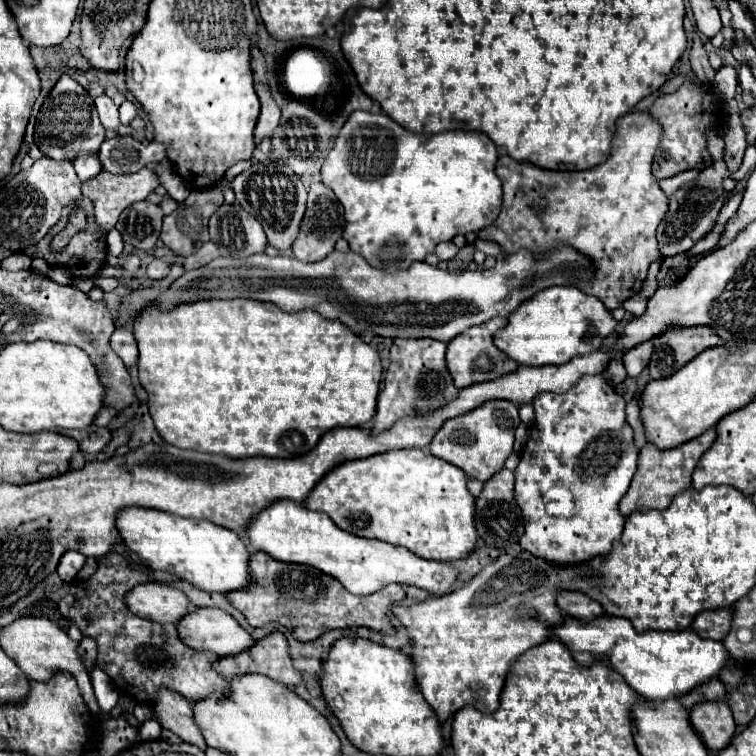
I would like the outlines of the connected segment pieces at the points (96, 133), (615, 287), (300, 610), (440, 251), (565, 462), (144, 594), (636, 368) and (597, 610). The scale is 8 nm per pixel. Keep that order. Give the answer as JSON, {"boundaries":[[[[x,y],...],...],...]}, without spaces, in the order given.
{"boundaries":[[[[62,75],[40,107],[38,121],[34,127],[36,145],[50,159],[58,159],[58,161],[70,159],[72,161],[74,157],[78,157],[82,153],[98,151],[104,141],[104,135],[106,135],[106,129],[102,127],[102,123],[98,119],[94,99],[88,95],[88,91],[80,83],[76,83],[68,75]]],[[[632,111],[618,119],[608,159],[588,171],[548,171],[530,163],[516,163],[506,153],[500,153],[496,175],[502,181],[504,189],[502,211],[490,227],[478,233],[478,237],[496,241],[502,253],[508,255],[520,249],[528,249],[538,255],[538,251],[554,251],[554,247],[574,247],[578,253],[586,255],[594,263],[594,279],[590,279],[588,283],[576,283],[580,291],[598,297],[608,311],[622,307],[626,299],[642,289],[650,263],[662,259],[654,235],[656,227],[662,221],[662,215],[668,209],[668,197],[660,191],[658,179],[652,175],[652,159],[660,137],[662,127],[648,113]]],[[[264,551],[250,555],[250,579],[252,581],[246,591],[234,591],[234,595],[226,595],[232,607],[236,607],[252,627],[274,621],[284,625],[298,641],[314,641],[330,629],[350,629],[354,625],[392,635],[396,631],[388,619],[388,609],[406,597],[404,585],[398,583],[388,585],[372,595],[358,597],[348,593],[336,579],[320,573],[314,567],[282,563]]],[[[450,241],[448,243],[440,243],[436,247],[436,255],[438,255],[440,261],[452,261],[456,257],[456,253],[458,253],[458,247],[454,243],[450,243]]],[[[584,375],[568,393],[542,393],[532,405],[536,419],[514,471],[514,497],[524,517],[520,547],[554,565],[584,563],[594,555],[610,553],[612,541],[618,539],[624,529],[624,517],[618,511],[618,501],[630,487],[638,459],[632,427],[624,417],[624,397],[616,393],[602,375]]],[[[142,583],[128,591],[126,607],[142,619],[156,623],[178,623],[188,611],[188,597],[166,583]]],[[[646,341],[646,343],[640,343],[638,347],[634,347],[632,351],[628,351],[624,355],[624,367],[626,367],[630,377],[638,377],[640,375],[640,371],[648,365],[652,351],[654,351],[654,345],[650,341]]],[[[558,591],[556,595],[556,605],[564,615],[572,615],[576,619],[594,619],[604,615],[604,609],[600,607],[600,603],[596,603],[594,599],[590,599],[588,595],[580,593],[580,591]]]]}

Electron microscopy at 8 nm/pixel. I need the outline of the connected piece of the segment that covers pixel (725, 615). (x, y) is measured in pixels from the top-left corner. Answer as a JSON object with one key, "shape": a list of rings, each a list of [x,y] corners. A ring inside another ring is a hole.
{"shape":[[[716,609],[716,611],[702,611],[696,615],[692,627],[698,635],[706,635],[706,639],[724,639],[730,631],[732,611],[730,609]]]}

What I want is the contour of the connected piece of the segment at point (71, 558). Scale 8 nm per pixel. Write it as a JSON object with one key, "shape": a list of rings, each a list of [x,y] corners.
{"shape":[[[66,551],[66,555],[62,555],[62,559],[58,563],[58,569],[56,569],[58,575],[60,575],[60,579],[68,581],[68,583],[74,581],[76,575],[78,575],[78,571],[82,569],[84,561],[86,561],[86,557],[82,553],[78,553],[78,551]]]}

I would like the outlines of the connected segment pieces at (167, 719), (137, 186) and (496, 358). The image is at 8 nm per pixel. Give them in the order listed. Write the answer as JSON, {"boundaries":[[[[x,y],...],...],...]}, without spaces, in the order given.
{"boundaries":[[[[162,687],[152,711],[154,711],[154,719],[164,729],[176,733],[186,743],[206,749],[206,741],[198,731],[198,725],[194,723],[192,707],[188,699],[182,699],[182,695],[178,695],[176,691],[166,691],[166,687]]],[[[148,167],[130,175],[114,175],[102,169],[98,177],[82,183],[82,193],[84,197],[92,199],[100,227],[110,231],[116,225],[122,209],[136,201],[144,201],[156,187],[158,179]]],[[[494,317],[494,319],[488,319],[482,325],[470,327],[468,331],[464,331],[462,335],[454,337],[448,343],[448,349],[446,349],[446,367],[450,367],[450,375],[452,375],[454,385],[458,389],[464,389],[464,387],[474,385],[474,383],[482,383],[482,381],[490,381],[490,379],[502,377],[502,375],[506,375],[506,373],[510,373],[510,371],[514,371],[518,367],[516,361],[512,361],[502,351],[498,351],[494,347],[494,343],[492,343],[494,333],[498,329],[502,329],[504,325],[506,325],[506,317]]]]}

